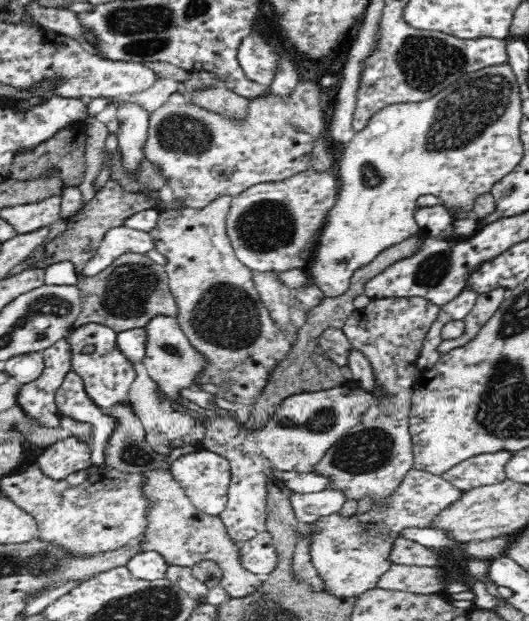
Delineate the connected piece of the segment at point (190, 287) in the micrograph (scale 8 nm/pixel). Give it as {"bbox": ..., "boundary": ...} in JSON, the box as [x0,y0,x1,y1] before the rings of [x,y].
{"bbox":[149,196,292,406],"boundary":[[[231,196],[215,198],[209,206],[195,210],[194,208],[179,208],[179,210],[160,209],[159,222],[149,235],[155,240],[155,249],[167,258],[164,266],[168,274],[168,287],[176,300],[178,313],[176,319],[182,331],[188,336],[193,349],[205,357],[207,366],[197,378],[197,386],[215,396],[218,391],[231,402],[240,402],[243,406],[251,406],[255,398],[259,397],[267,384],[271,374],[277,369],[278,363],[287,358],[292,348],[292,343],[277,328],[270,317],[270,312],[265,308],[255,285],[253,274],[234,253],[226,231],[226,218],[231,206]]]}

